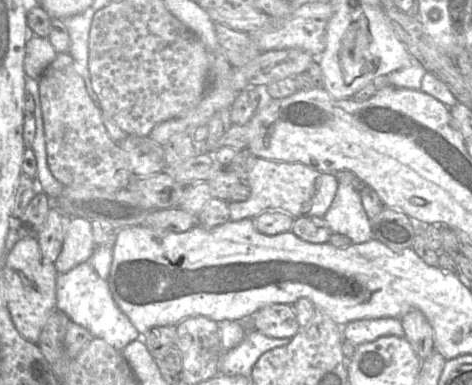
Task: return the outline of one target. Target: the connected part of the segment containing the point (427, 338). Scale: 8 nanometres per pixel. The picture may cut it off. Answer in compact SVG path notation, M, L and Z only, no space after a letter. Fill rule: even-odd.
M413 309L401 318L405 338L423 362L434 349L434 331L426 316L417 309Z

